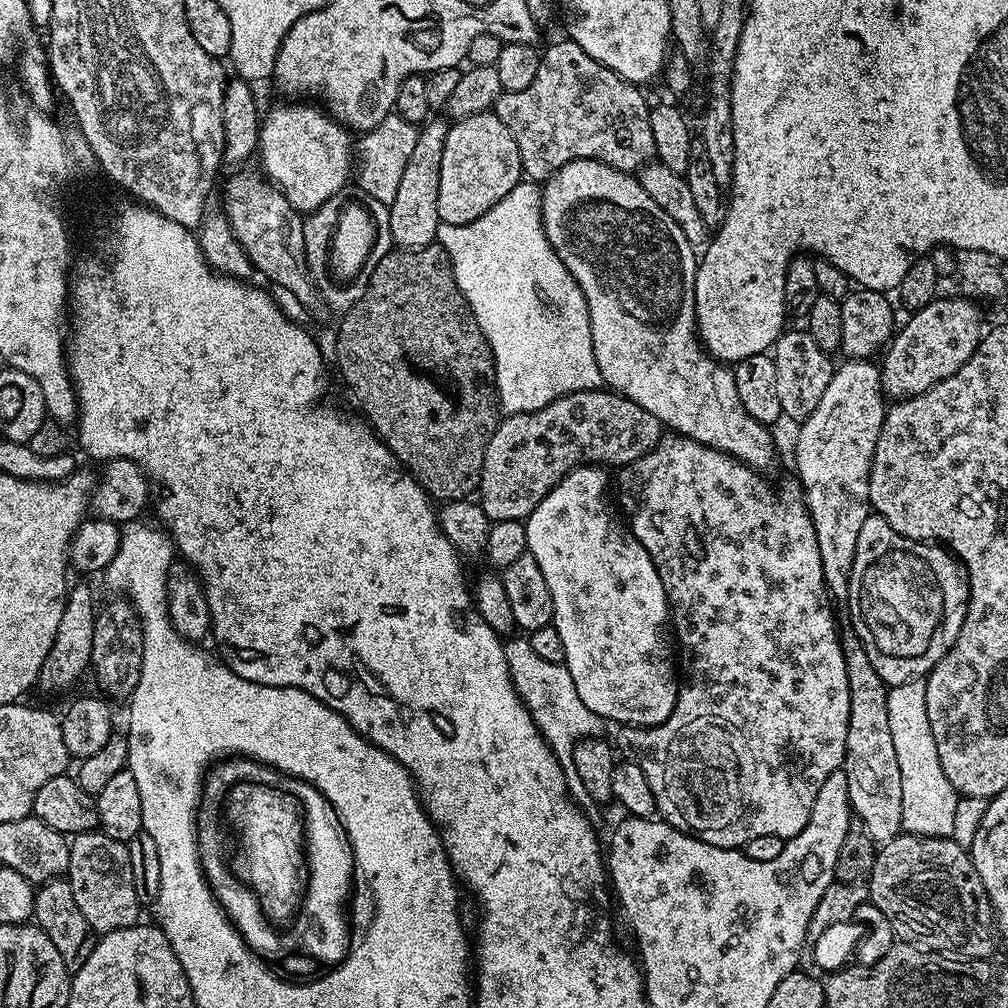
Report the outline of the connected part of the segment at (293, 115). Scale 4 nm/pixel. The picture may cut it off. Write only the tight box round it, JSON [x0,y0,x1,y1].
[258,102,354,214]

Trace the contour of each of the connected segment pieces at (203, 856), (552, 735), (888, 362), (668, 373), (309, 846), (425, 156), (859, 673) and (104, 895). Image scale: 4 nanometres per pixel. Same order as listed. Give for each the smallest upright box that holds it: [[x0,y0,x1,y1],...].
[[196,758,268,952],[504,638,606,762],[880,297,984,399],[540,160,778,473],[302,799,352,966],[386,119,450,249],[842,635,902,846],[66,830,142,934]]

